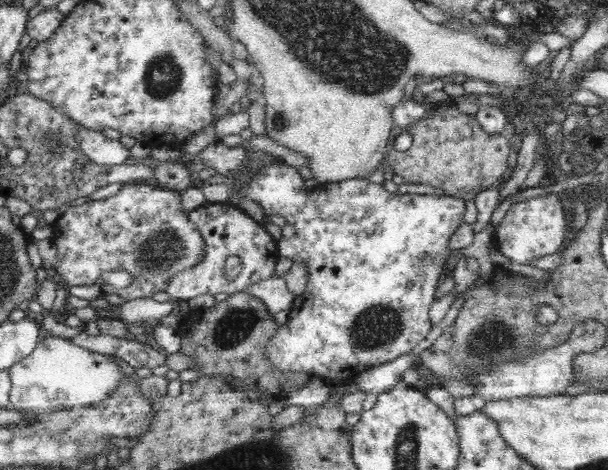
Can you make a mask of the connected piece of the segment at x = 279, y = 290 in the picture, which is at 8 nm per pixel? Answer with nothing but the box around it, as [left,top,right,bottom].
[246,275,296,315]

